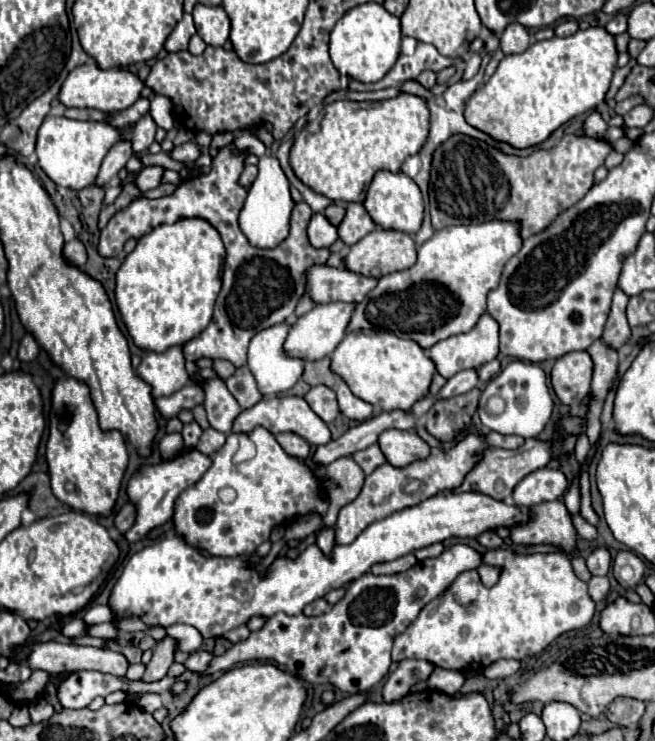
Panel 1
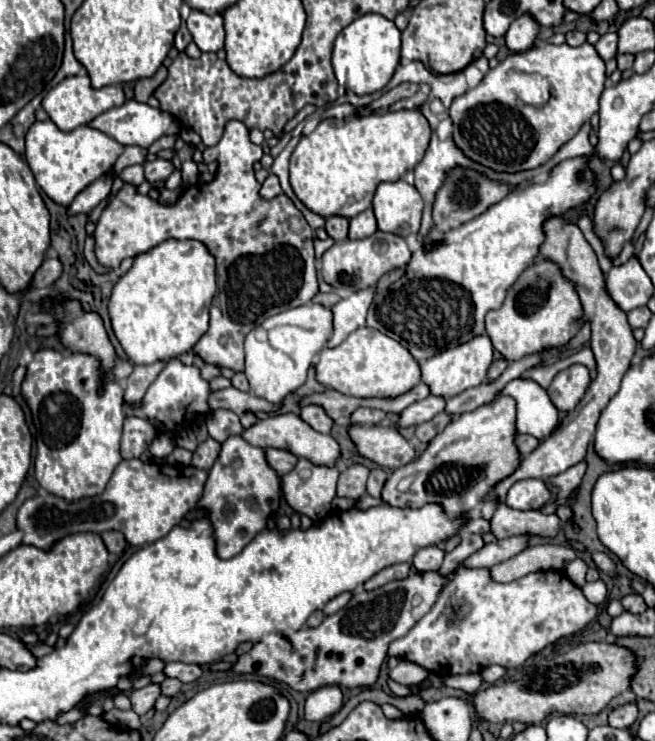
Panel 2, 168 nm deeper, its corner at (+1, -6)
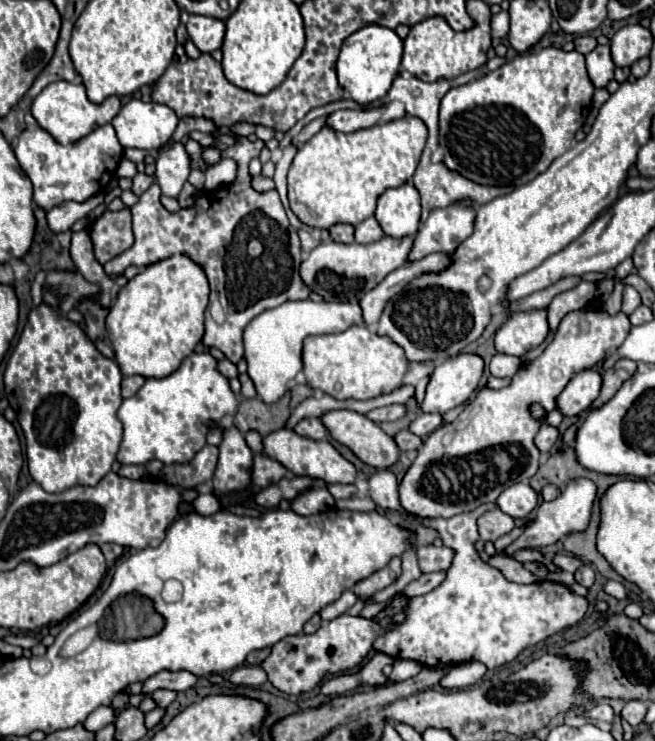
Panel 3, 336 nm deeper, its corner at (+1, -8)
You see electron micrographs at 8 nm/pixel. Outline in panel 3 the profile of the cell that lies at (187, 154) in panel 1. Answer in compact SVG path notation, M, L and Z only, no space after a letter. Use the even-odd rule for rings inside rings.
M140 172L140 174L136 174L134 176L134 184L132 184L132 190L140 196L142 192L146 192L150 186L154 184L154 176L148 176L148 174L144 174L144 172Z

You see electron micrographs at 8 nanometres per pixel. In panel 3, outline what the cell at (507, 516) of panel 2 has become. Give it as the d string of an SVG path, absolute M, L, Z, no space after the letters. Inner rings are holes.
M500 508L486 512L478 518L478 532L482 540L496 542L500 536L508 534L514 528L514 518L504 514Z

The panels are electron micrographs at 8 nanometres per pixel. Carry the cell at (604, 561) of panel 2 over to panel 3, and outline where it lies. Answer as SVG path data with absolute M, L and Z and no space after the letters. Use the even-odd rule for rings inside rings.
M556 554L552 560L554 560L554 564L558 564L566 572L576 572L580 566L584 566L584 562L580 558L566 556L566 554Z

